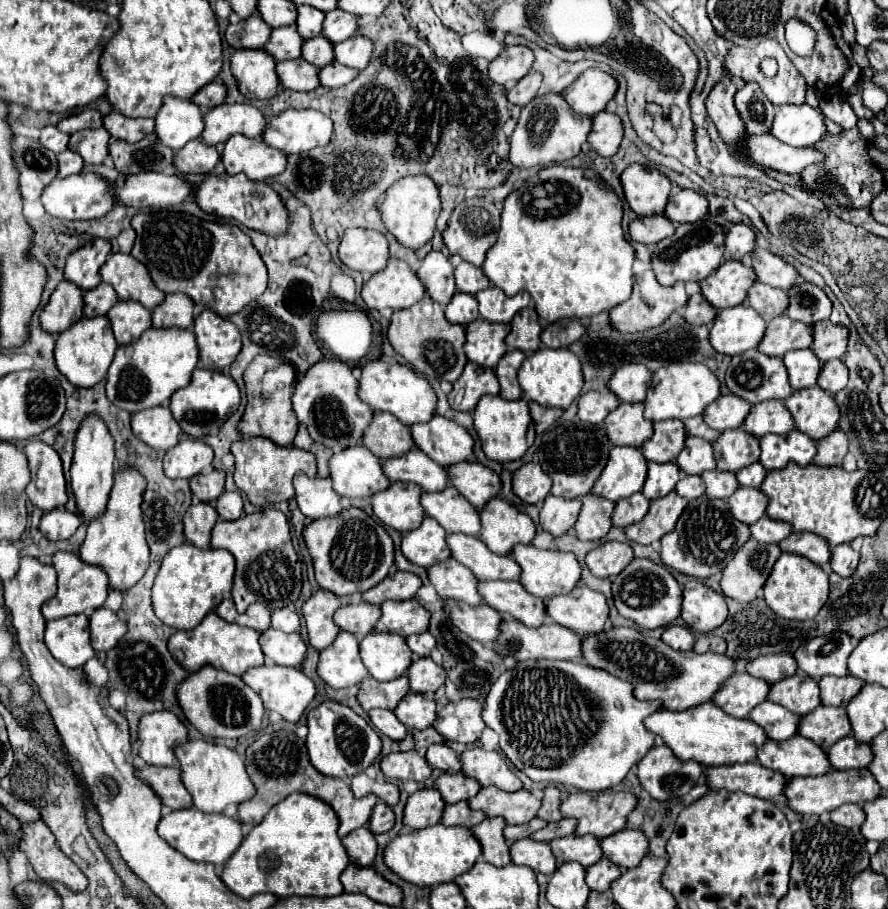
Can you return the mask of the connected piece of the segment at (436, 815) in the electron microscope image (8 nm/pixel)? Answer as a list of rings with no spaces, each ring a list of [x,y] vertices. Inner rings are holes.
[[[435,788],[417,790],[407,800],[403,822],[407,828],[413,828],[413,830],[435,826],[443,816],[443,808],[445,808],[445,802],[441,794],[435,792]]]

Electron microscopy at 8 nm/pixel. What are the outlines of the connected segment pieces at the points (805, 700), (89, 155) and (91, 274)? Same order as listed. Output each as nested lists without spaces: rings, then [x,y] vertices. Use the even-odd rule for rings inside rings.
[[[795,674],[791,678],[783,678],[771,684],[767,700],[785,706],[795,714],[809,714],[821,706],[821,692],[817,680],[811,680],[807,674]]]
[[[105,128],[83,130],[71,134],[69,150],[81,154],[87,164],[103,164],[103,160],[109,156],[109,140],[111,134]]]
[[[97,238],[81,246],[67,258],[65,278],[69,282],[75,282],[83,290],[97,288],[101,282],[99,268],[105,264],[109,254],[111,254],[111,242],[105,238]]]

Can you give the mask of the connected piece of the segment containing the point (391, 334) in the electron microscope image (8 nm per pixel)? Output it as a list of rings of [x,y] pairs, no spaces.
[[[437,302],[433,304],[435,312],[431,318],[425,318],[419,308],[421,306],[415,304],[407,310],[397,310],[391,318],[387,338],[391,346],[395,348],[395,352],[401,354],[425,378],[455,382],[461,376],[463,366],[467,364],[467,354],[463,350],[465,348],[465,326],[451,324],[445,318],[443,308]]]

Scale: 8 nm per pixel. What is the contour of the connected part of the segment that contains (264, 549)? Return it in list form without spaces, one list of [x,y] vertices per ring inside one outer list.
[[[265,508],[233,522],[219,520],[211,534],[211,548],[229,550],[237,560],[233,600],[239,612],[245,612],[253,602],[271,610],[297,602],[303,586],[301,560],[291,542],[291,524],[281,510]]]

